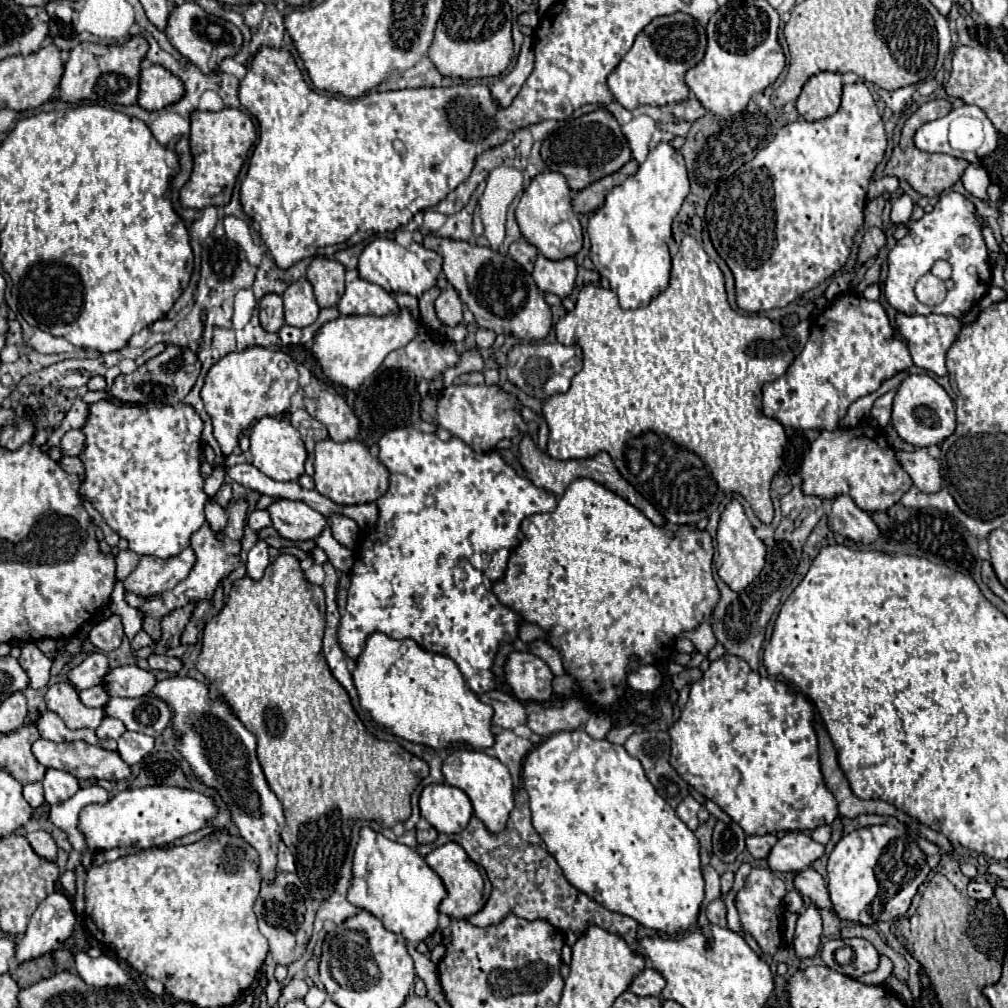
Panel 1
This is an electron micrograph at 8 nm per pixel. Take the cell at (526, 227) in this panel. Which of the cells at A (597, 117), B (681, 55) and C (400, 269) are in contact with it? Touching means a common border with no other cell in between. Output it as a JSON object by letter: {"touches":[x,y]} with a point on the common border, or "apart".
{"A":{"touches":[563,176]},"B":"apart","C":"apart"}

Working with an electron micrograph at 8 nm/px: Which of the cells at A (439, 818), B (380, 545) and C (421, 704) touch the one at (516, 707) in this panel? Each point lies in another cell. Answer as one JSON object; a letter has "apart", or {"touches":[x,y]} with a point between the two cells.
{"A":"apart","B":{"touches":[487,691]},"C":{"touches":[490,707]}}

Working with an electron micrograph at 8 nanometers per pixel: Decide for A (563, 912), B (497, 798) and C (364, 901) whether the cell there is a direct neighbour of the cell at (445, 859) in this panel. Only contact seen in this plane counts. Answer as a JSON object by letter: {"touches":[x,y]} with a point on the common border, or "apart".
{"A":{"touches":[469,857]},"B":"apart","C":{"touches":[441,882]}}

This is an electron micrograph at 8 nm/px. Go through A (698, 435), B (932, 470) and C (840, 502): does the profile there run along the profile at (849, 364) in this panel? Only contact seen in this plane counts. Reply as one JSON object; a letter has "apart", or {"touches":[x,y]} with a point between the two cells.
{"A":{"touches":[762,395]},"B":"apart","C":"apart"}

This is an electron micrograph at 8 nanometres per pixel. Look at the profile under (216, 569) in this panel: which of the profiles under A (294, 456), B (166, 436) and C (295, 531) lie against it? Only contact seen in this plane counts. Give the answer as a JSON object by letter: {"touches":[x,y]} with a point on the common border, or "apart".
{"A":"apart","B":{"touches":[195,533]},"C":"apart"}

